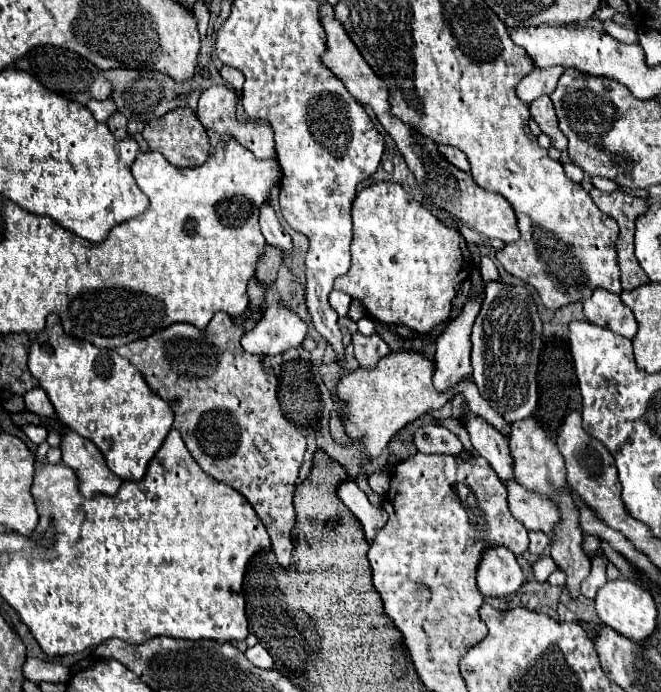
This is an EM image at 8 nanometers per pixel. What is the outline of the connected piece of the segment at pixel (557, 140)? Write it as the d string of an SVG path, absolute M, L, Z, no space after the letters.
M546 95L538 97L536 101L530 103L530 113L532 113L532 119L540 125L542 133L546 133L552 139L552 145L560 151L566 151L568 149L568 139L558 127L558 117L556 117L552 99L546 97Z

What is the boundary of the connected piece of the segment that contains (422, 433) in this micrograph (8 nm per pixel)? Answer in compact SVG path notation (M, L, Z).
M438 425L420 427L414 435L414 443L416 443L418 451L422 451L422 453L438 453L438 455L470 453L468 449L464 449L460 439L452 431L438 427Z

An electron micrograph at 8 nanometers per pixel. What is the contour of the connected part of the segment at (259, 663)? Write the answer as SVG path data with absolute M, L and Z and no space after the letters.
M260 643L254 645L254 647L250 647L250 649L246 649L246 657L248 657L250 663L254 663L256 667L262 667L262 669L270 669L274 665L270 653Z

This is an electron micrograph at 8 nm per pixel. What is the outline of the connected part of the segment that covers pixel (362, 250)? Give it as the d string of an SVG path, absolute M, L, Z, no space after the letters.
M390 181L372 183L358 195L356 207L352 207L352 223L352 267L346 275L334 281L334 289L360 299L370 317L388 325L406 325L418 333L428 333L434 325L446 321L450 317L456 289L474 269L464 237L458 231L444 227L410 193Z

